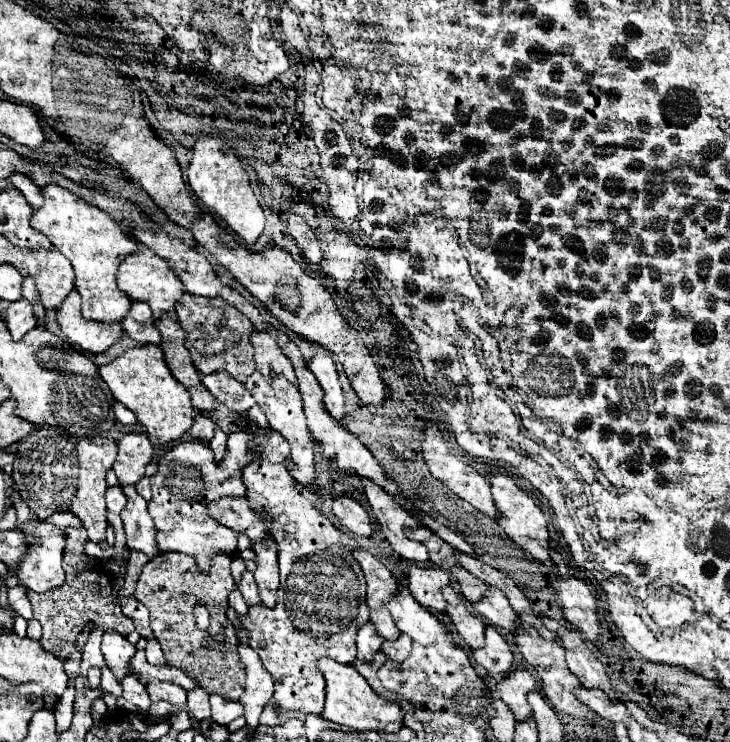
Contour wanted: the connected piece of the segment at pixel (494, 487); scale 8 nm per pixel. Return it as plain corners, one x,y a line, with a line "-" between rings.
485,474
485,476
491,482
491,494
493,494
493,502
497,508
497,524
503,528
503,532
515,544
519,544
523,550
527,550
529,554
535,552
535,546
549,548
549,544
547,544
547,538
549,538
547,520
543,516
541,508
523,490
519,490
509,476
505,476
505,474

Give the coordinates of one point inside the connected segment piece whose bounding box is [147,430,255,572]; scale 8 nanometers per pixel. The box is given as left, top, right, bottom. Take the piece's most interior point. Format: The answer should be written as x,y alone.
188,476

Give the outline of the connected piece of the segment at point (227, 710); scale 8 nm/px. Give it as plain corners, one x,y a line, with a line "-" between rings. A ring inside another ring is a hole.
211,694
211,710
213,710
213,720
223,726
227,726
231,720
243,716
241,702
227,700
221,694

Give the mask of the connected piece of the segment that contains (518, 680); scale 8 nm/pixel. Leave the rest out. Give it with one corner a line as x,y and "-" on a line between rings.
513,670
497,684
499,698
511,708
517,720
531,718
531,706
527,704
527,692
537,690
537,680
527,670

